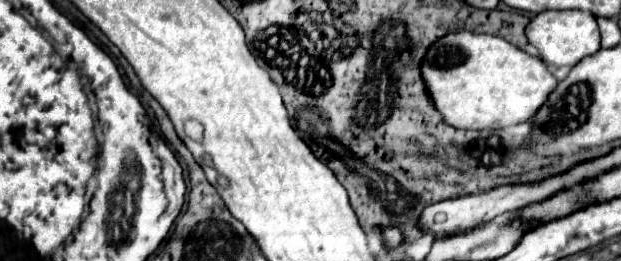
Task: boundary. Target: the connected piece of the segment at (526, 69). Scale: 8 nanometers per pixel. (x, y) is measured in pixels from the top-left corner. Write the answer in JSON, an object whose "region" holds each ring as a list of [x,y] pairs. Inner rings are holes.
{"region":[[[473,32],[447,34],[437,40],[423,60],[423,78],[447,124],[463,130],[503,130],[503,146],[509,151],[523,143],[513,136],[530,137],[533,129],[527,120],[539,112],[557,84],[541,58],[529,56],[499,36]]]}

